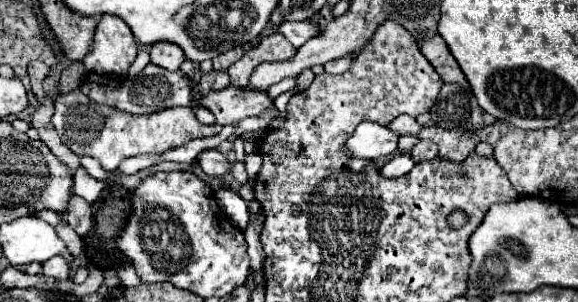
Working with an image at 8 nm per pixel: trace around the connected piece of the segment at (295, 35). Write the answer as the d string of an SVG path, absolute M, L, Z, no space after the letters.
M301 20L301 22L283 22L279 32L295 46L301 48L309 38L319 34L319 28L311 20Z

